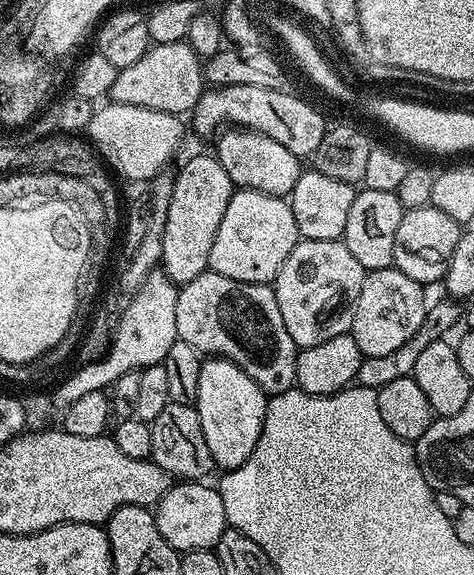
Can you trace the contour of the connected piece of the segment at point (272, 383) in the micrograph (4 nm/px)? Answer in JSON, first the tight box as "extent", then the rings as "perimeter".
{"extent":[174,272,297,394],"perimeter":[[[206,272],[198,275],[198,279],[190,279],[190,283],[179,286],[178,308],[174,311],[176,336],[179,340],[190,343],[197,353],[224,357],[233,361],[265,394],[285,393],[296,385],[297,348],[294,339],[290,339],[290,331],[286,331],[286,323],[282,323],[282,311],[278,311],[276,290],[271,284],[255,285],[245,281],[226,279],[226,275]]]}

